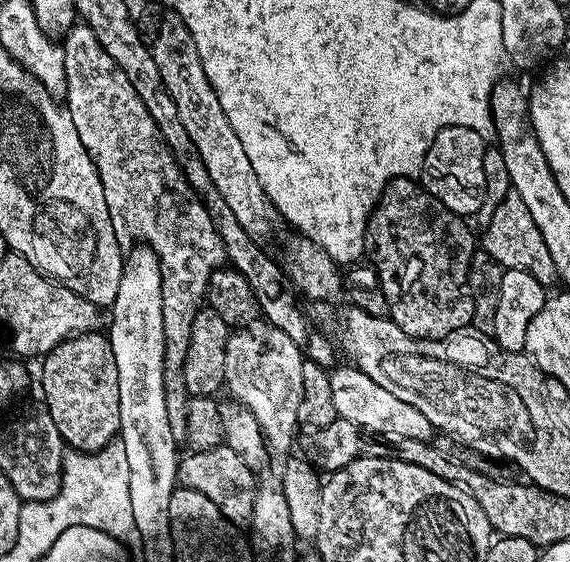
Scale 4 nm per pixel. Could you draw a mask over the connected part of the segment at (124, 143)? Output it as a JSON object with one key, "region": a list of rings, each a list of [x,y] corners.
{"region":[[[77,22],[64,33],[63,47],[67,78],[67,90],[63,100],[67,105],[69,116],[75,122],[75,130],[79,130],[79,142],[83,142],[91,162],[97,167],[99,182],[103,182],[103,198],[107,198],[111,222],[117,232],[117,241],[125,246],[130,243],[128,240],[132,236],[142,236],[145,239],[142,241],[153,248],[159,258],[163,286],[167,418],[171,422],[173,435],[181,438],[184,437],[187,426],[187,406],[190,397],[181,368],[185,365],[193,320],[207,296],[207,285],[213,273],[226,263],[225,247],[221,245],[221,234],[217,231],[214,217],[191,191],[185,173],[181,171],[169,147],[157,133],[157,126],[151,114],[143,106],[139,94],[135,94],[135,86],[131,86],[127,74],[119,70],[115,58],[111,58],[111,54],[107,54],[103,46],[99,46],[99,38],[95,38],[93,31],[84,22]]]}

